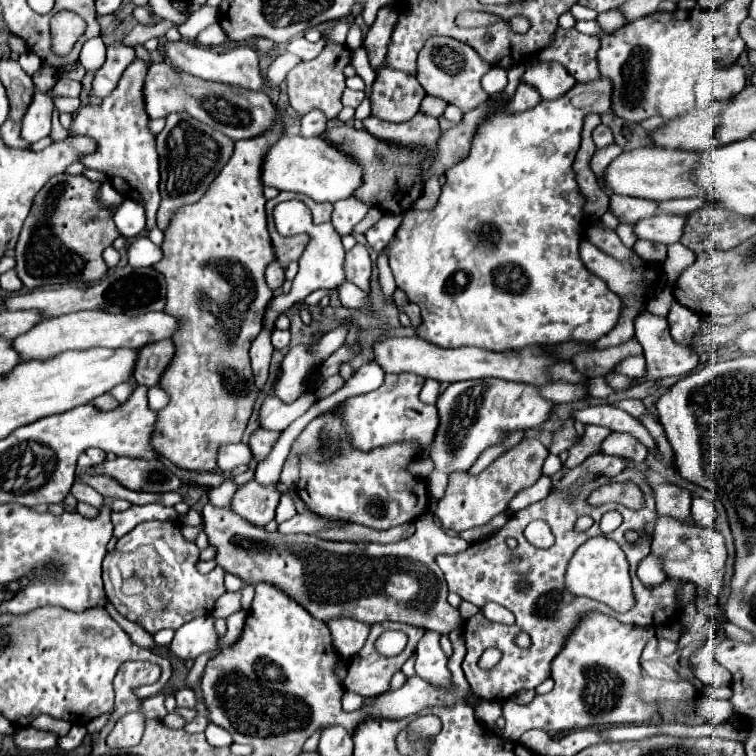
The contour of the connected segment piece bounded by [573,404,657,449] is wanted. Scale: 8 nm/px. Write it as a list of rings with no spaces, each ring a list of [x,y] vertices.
[[[607,404],[605,406],[587,406],[583,410],[577,410],[577,412],[573,412],[573,420],[579,420],[581,424],[603,426],[612,432],[627,432],[627,434],[639,438],[648,449],[657,447],[651,434],[645,430],[639,420],[635,420],[627,412],[613,408],[613,406],[607,406]]]

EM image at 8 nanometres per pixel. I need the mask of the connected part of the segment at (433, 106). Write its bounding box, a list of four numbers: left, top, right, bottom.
[421,96,447,118]

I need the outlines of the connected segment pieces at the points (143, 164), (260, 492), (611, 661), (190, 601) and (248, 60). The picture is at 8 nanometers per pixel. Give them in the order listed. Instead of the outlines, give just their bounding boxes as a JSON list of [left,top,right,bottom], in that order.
[[71,58,159,230],[231,480,281,526],[503,610,659,740],[103,522,225,634],[165,42,265,92]]

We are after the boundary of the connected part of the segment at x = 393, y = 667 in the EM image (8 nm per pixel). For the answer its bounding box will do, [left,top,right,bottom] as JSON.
[345,622,423,696]

